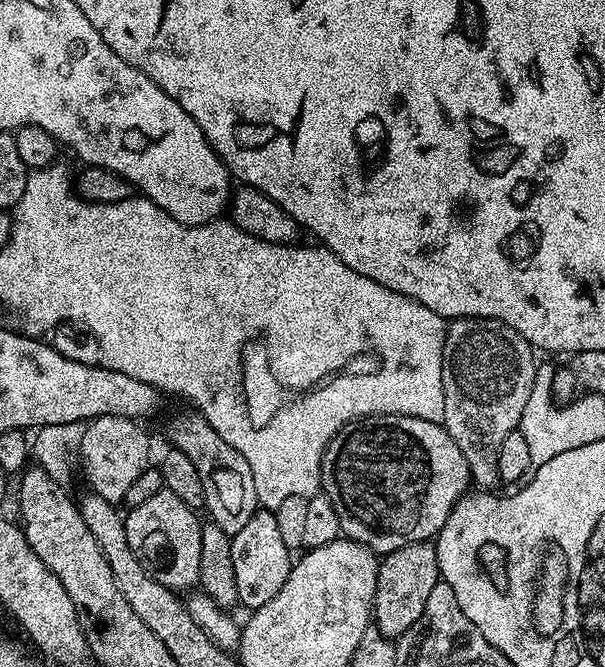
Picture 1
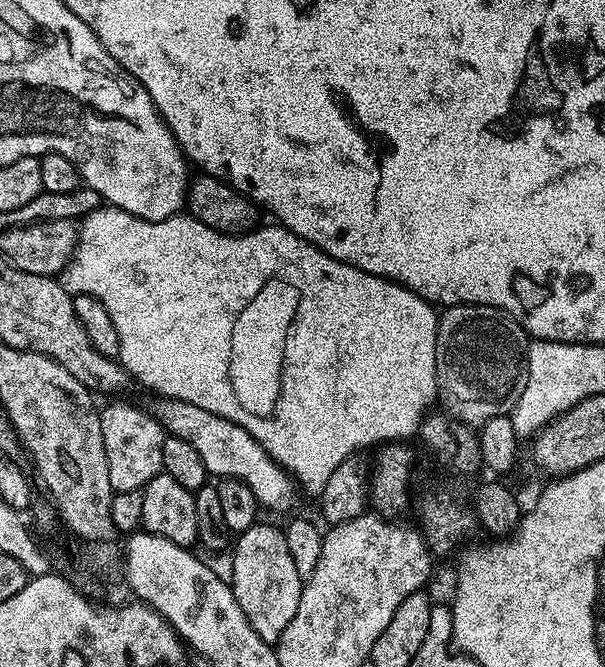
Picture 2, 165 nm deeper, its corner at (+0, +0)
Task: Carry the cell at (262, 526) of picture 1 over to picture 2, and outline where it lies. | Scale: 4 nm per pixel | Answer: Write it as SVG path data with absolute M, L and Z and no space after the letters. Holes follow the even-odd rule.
M257 522L235 537L232 552L232 593L246 614L246 622L254 626L254 634L266 643L275 645L282 630L290 626L290 618L298 610L302 578L290 558L290 549L286 547L283 531L272 524Z

